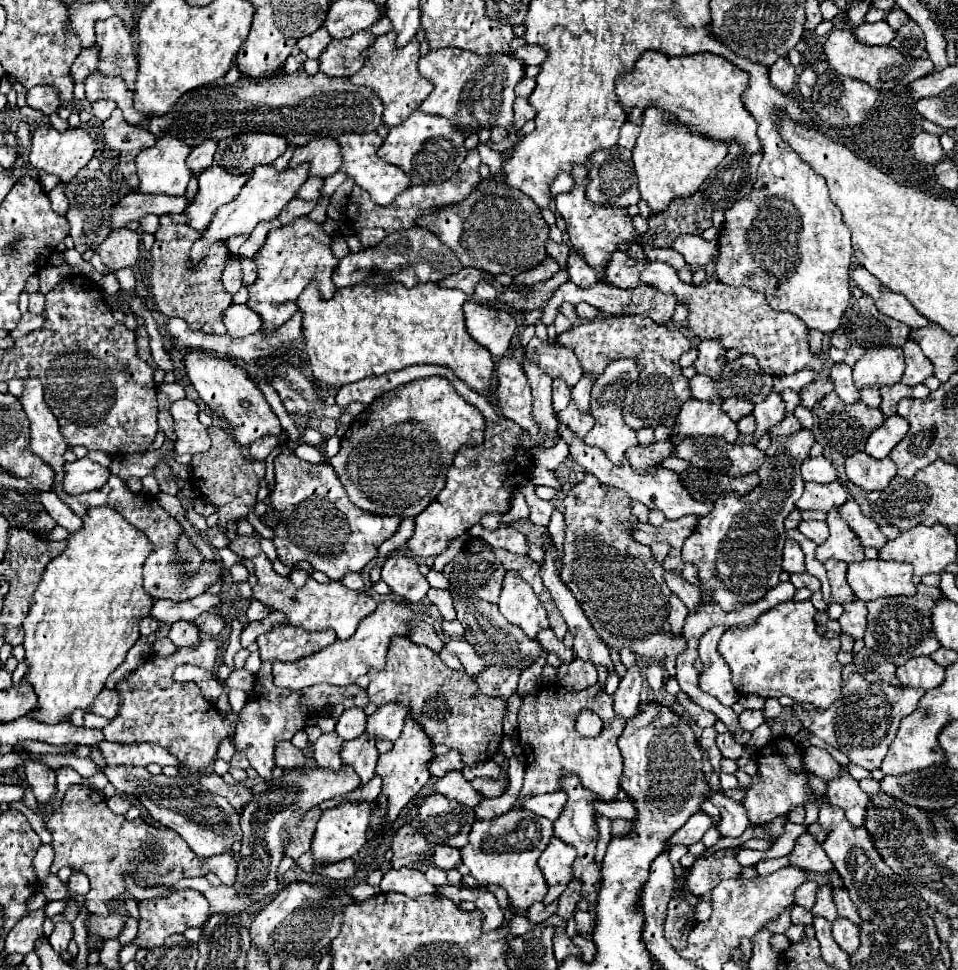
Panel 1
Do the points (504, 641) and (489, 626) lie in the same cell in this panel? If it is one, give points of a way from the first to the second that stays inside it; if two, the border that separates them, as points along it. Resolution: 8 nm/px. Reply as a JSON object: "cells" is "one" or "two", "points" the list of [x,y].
{"cells":"one","points":[[495,636]]}

